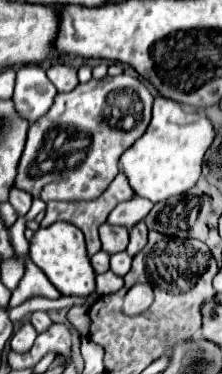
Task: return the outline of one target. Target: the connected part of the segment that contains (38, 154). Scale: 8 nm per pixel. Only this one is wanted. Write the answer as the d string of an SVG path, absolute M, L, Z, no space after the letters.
M120 74L78 84L72 92L56 94L48 114L28 130L28 142L18 164L16 188L44 202L94 200L120 172L118 160L148 128L154 96L142 80Z

